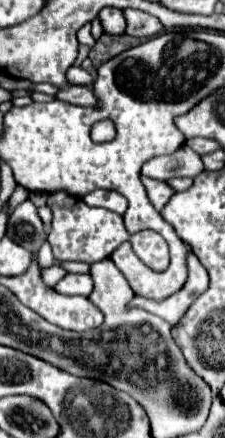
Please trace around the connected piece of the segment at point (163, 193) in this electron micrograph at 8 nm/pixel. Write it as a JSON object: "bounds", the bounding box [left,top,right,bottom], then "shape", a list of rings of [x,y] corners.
{"bounds":[141,178,175,212],"shape":[[[141,178],[145,188],[147,188],[147,194],[149,194],[149,200],[153,202],[153,206],[161,212],[165,208],[165,204],[169,202],[169,198],[175,194],[175,190],[169,186],[169,184],[163,184],[163,182],[157,182],[157,180],[151,180],[151,178]]]}

